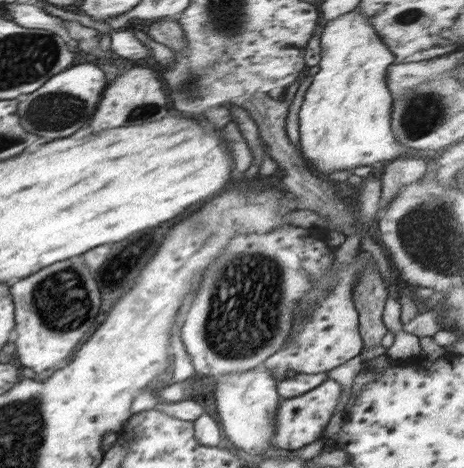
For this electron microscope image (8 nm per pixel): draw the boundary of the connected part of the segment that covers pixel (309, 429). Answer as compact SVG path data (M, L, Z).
M328 378L323 384L304 395L290 399L284 398L284 401L278 405L278 411L274 417L275 435L272 436L270 446L287 451L297 451L318 441L326 430L341 396L342 386Z

